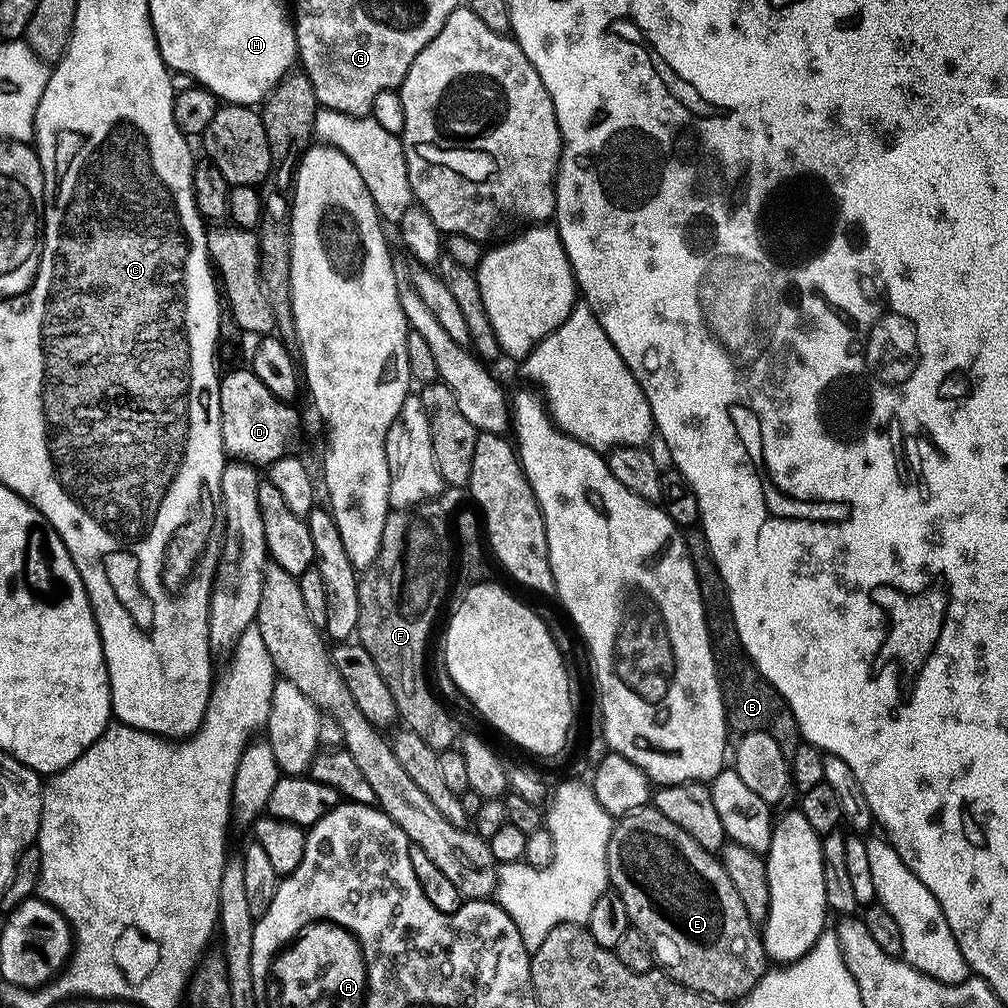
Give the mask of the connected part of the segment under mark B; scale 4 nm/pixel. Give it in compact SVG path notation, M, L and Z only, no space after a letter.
M696 526L687 529L684 541L690 554L690 562L694 566L694 574L698 578L700 601L704 604L708 637L712 643L716 663L716 677L720 683L720 697L724 703L724 719L728 721L729 729L736 734L745 732L770 734L770 738L778 742L784 755L790 758L802 743L800 727L796 725L794 714L782 698L782 694L778 694L776 687L761 674L738 638L738 630L732 622L728 587L724 584L722 574L714 562L710 542L706 542L706 534Z

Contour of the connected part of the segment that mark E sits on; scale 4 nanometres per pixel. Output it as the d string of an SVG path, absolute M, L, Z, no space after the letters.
M645 806L634 810L630 814L619 817L613 823L610 842L608 843L608 883L622 898L622 902L626 902L626 914L630 914L632 927L638 929L650 942L656 955L657 965L682 986L695 992L701 992L704 996L713 996L716 1000L740 1002L764 977L766 971L764 941L757 925L746 914L746 906L742 902L742 898L738 898L738 890L734 890L734 882L730 882L726 870L713 853L698 846L698 842L694 842L694 838L690 838L690 834L686 834L686 830L682 830L682 826L670 822L670 818L666 818L666 814L659 812L655 806Z

